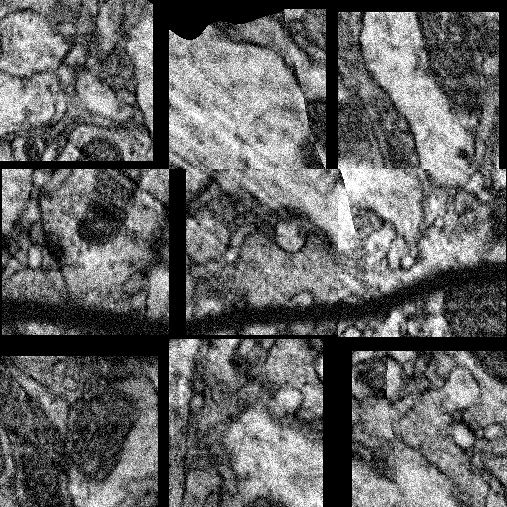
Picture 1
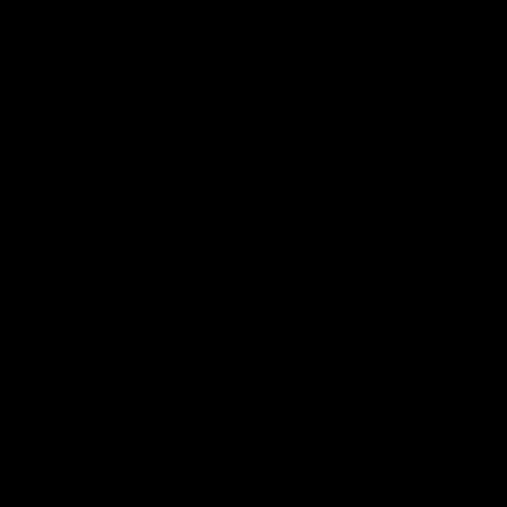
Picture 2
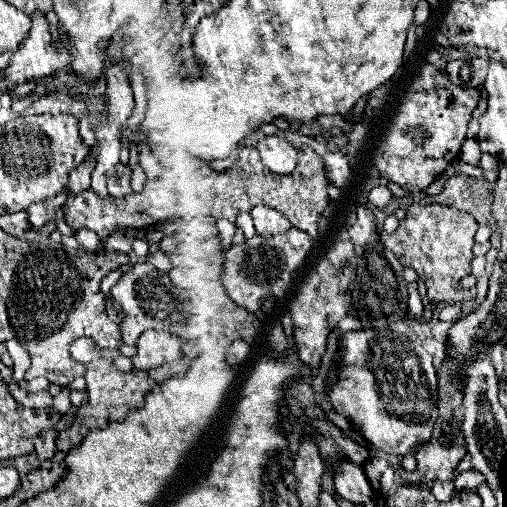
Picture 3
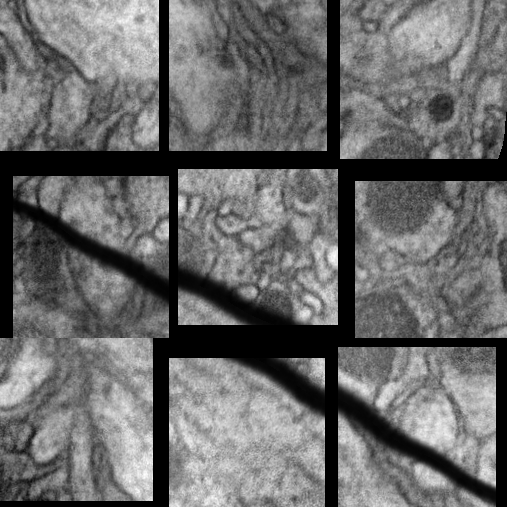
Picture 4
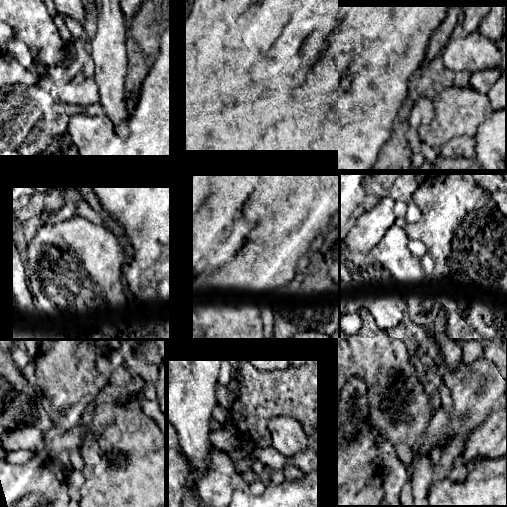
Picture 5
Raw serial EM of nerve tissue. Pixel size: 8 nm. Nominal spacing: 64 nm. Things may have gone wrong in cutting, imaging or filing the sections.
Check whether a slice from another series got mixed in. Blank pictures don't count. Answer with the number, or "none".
none

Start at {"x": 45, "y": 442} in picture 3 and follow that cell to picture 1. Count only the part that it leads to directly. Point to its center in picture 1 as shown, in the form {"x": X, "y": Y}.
{"x": 497, "y": 505}

